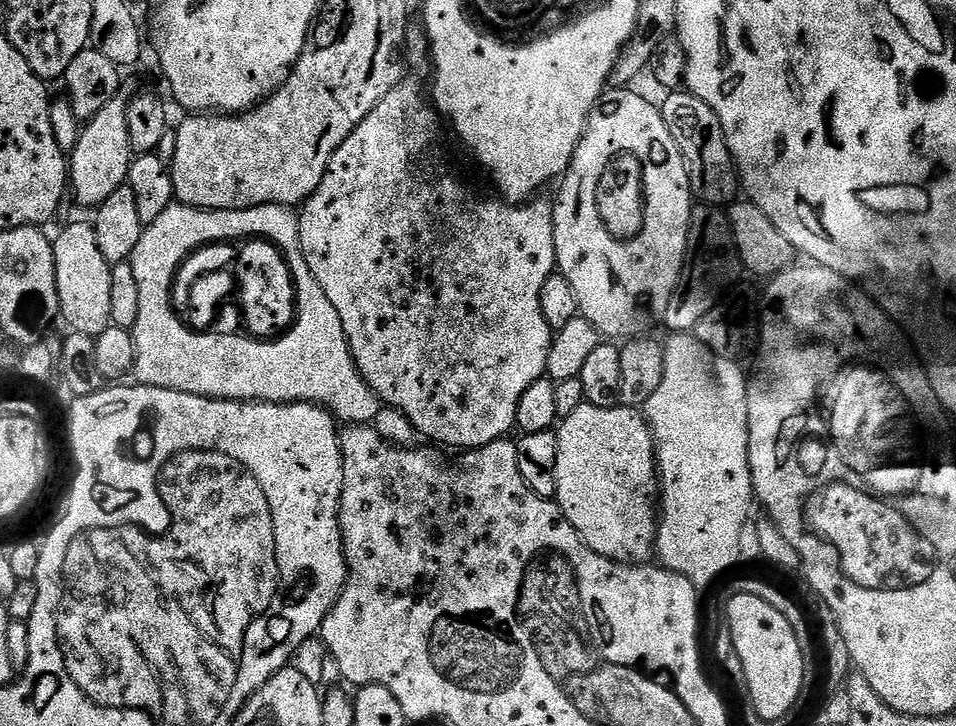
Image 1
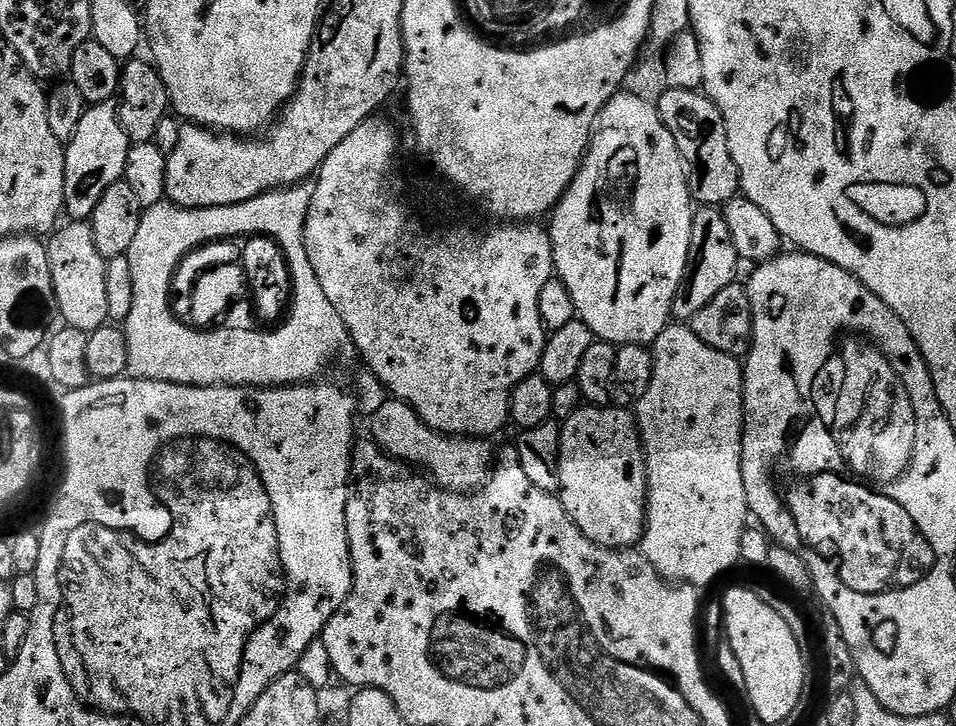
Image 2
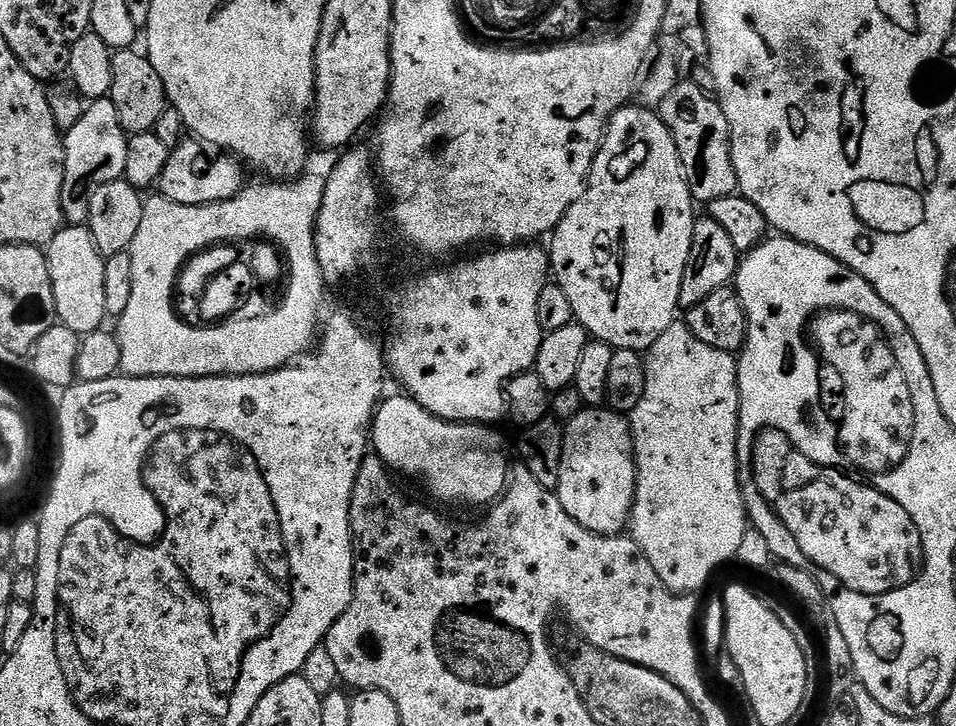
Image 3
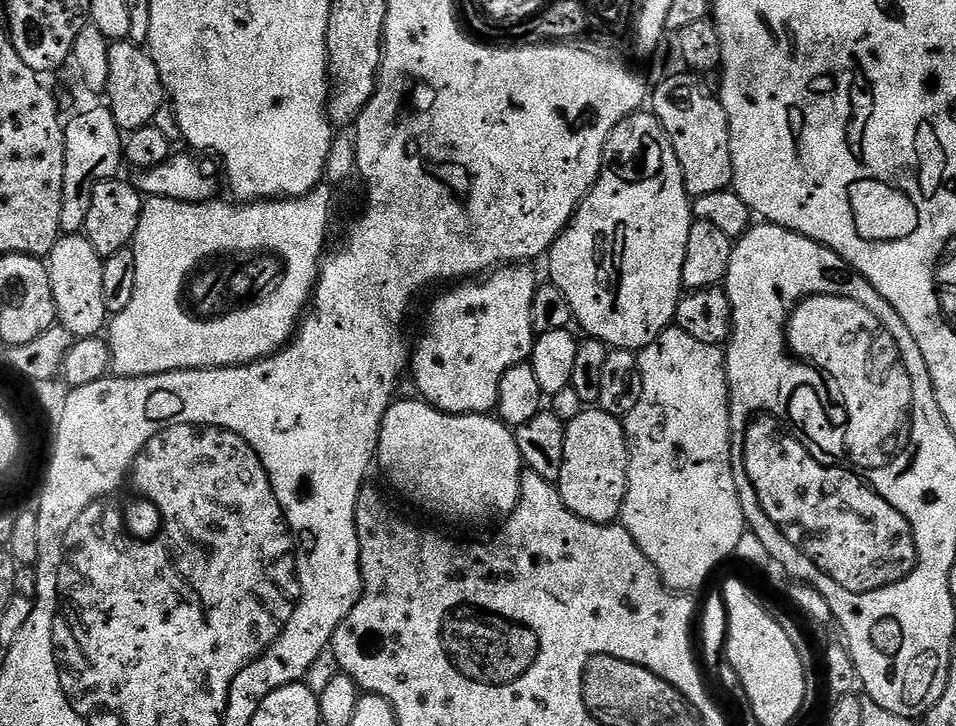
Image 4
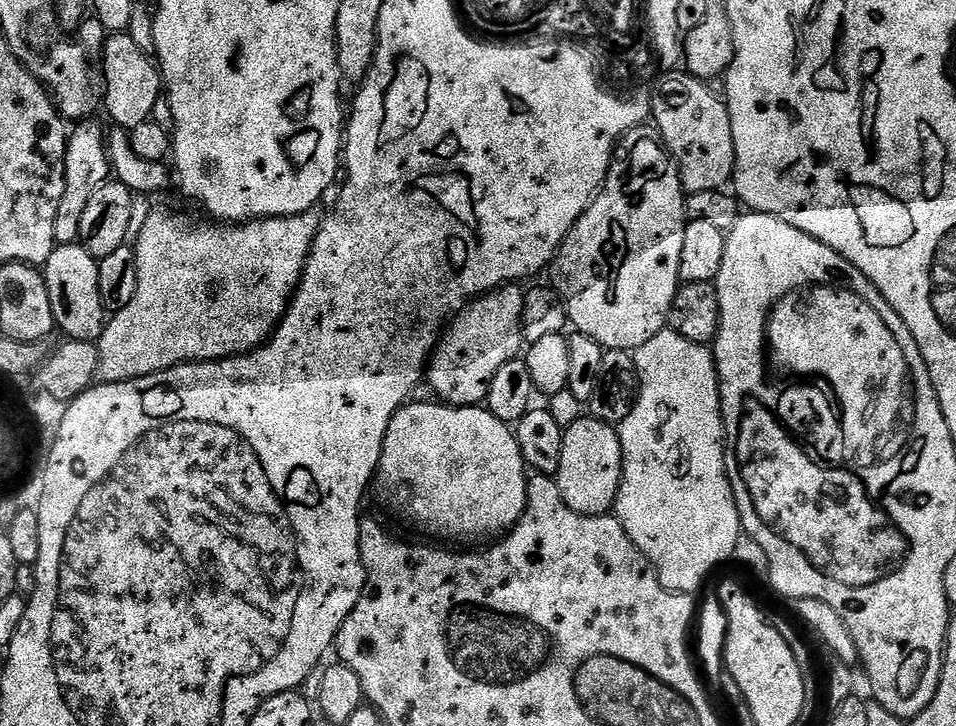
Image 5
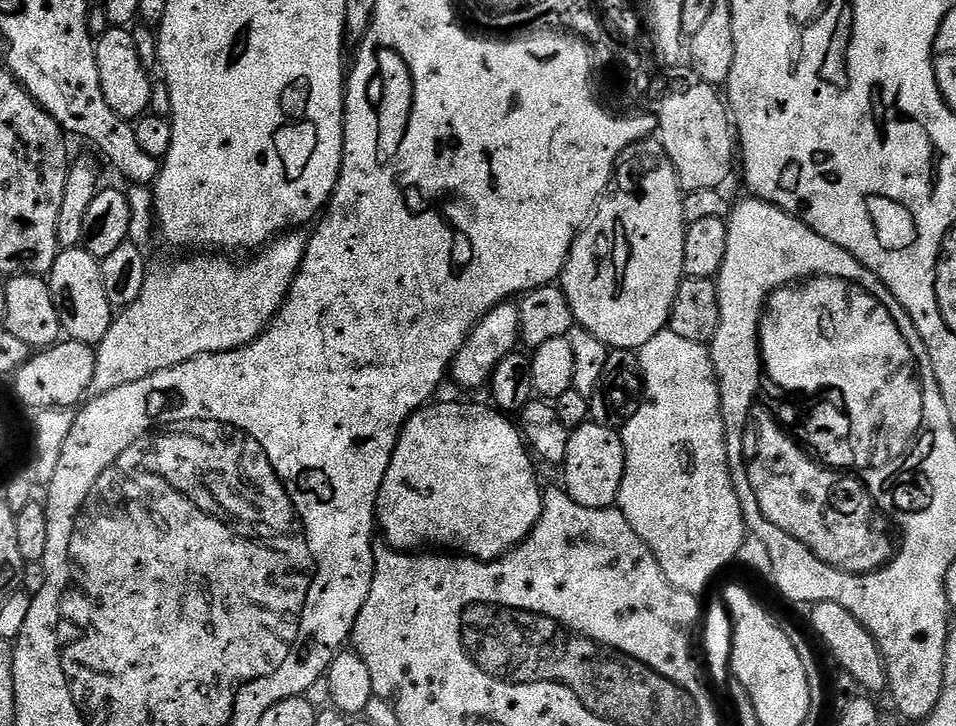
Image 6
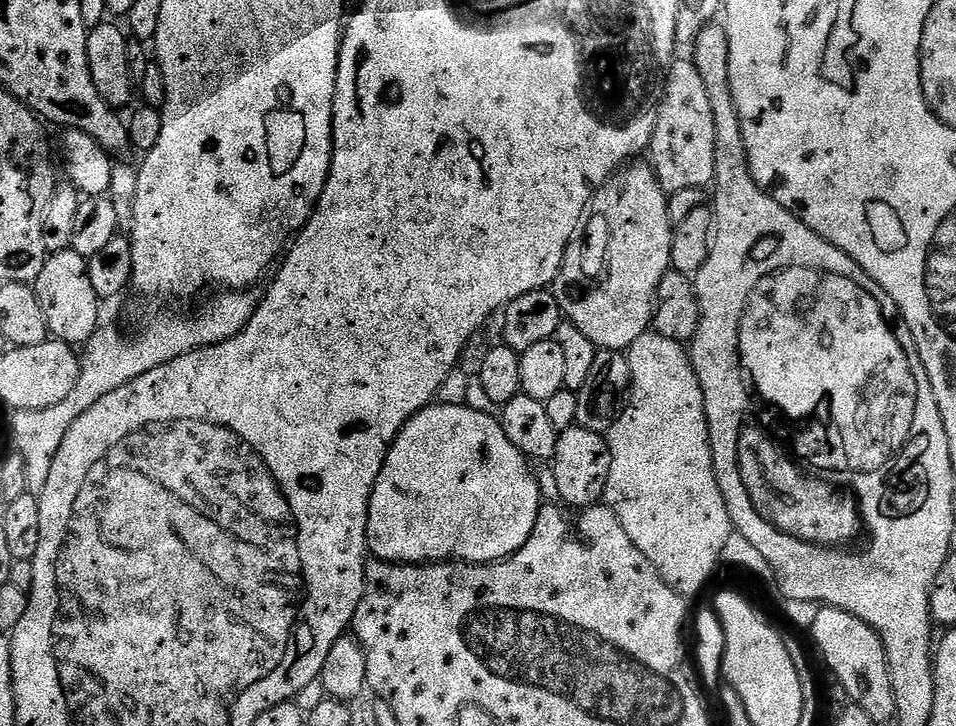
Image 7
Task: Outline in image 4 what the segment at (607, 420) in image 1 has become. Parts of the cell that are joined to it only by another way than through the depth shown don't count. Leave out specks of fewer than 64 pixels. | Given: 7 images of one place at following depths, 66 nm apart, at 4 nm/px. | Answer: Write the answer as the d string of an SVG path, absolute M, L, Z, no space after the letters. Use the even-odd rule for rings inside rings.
M599 406L585 407L578 414L578 418L567 421L564 437L566 450L562 458L562 474L558 481L562 502L586 522L611 524L619 521L628 485L628 440L624 437L621 417L606 414Z

